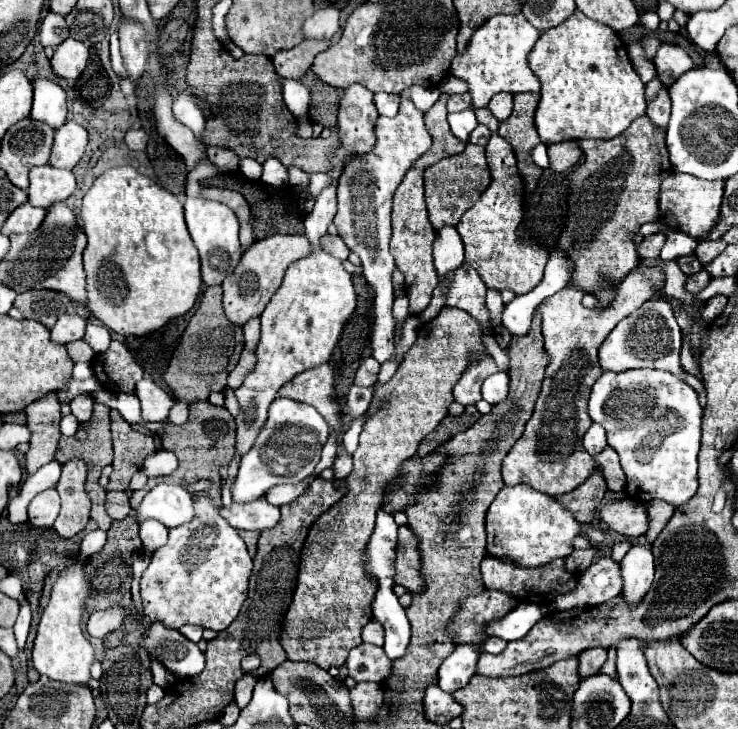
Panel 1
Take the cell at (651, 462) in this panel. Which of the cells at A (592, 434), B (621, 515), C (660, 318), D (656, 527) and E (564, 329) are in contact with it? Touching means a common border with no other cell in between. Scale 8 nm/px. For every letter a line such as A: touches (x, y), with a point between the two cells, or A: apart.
A: touches (603, 429)
B: touches (635, 500)
C: touches (658, 370)
D: touches (663, 501)
E: touches (588, 398)

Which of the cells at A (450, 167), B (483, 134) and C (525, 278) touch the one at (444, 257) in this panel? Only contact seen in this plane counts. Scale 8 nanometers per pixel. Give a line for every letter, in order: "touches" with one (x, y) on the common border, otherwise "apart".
A: touches (445, 226)
B: apart
C: touches (463, 244)

